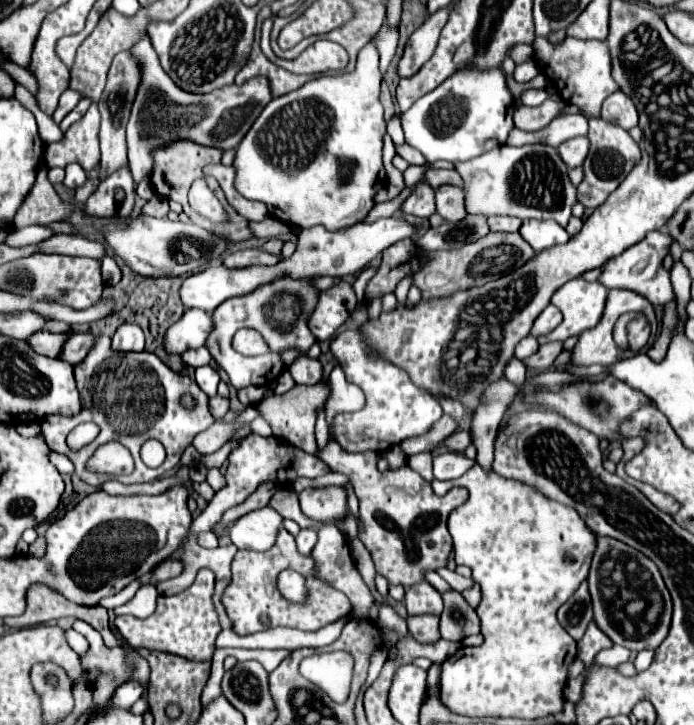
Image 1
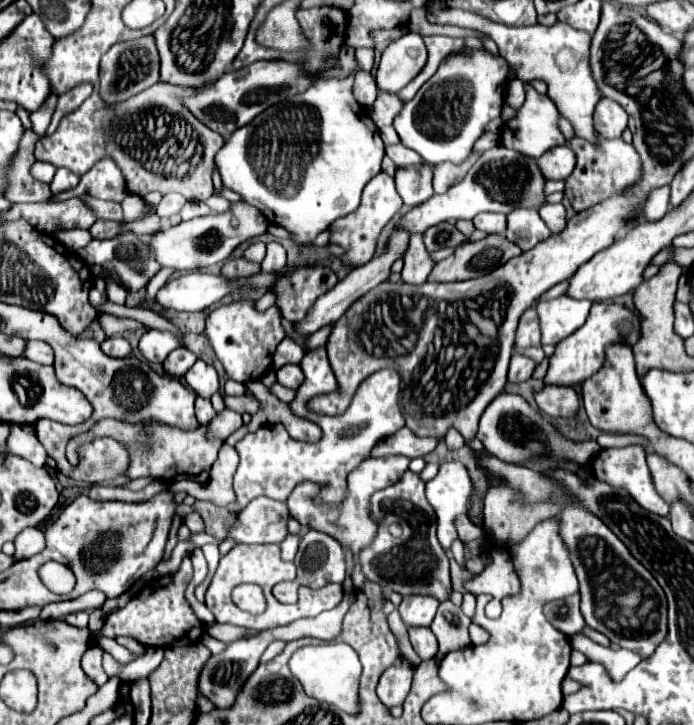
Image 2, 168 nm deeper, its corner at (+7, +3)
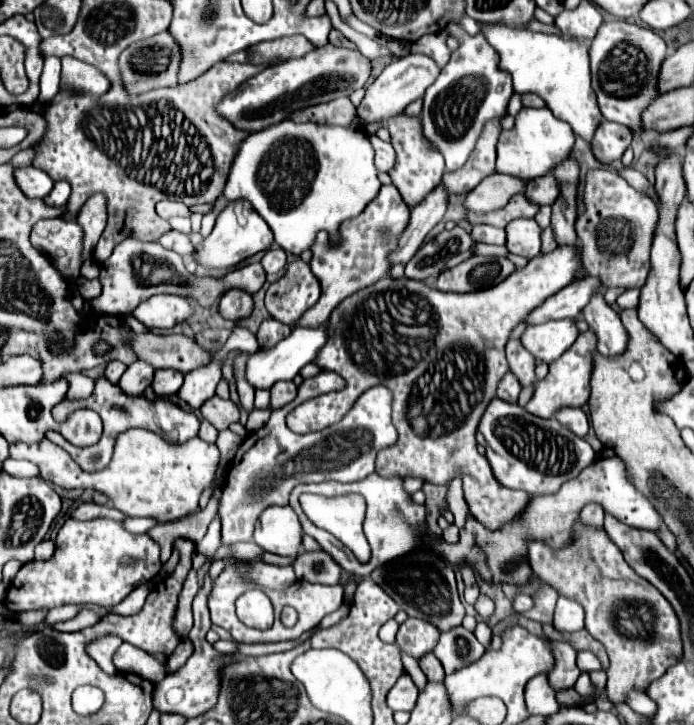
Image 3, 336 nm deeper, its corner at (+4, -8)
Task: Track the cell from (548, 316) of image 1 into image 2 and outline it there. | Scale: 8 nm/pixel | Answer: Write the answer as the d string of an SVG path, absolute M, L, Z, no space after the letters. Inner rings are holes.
M529 308L523 312L515 332L515 348L525 350L531 346L541 346L541 332L539 332L535 308Z

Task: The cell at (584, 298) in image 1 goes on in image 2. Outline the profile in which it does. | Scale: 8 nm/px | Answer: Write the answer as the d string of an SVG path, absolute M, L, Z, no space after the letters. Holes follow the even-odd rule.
M559 296L549 302L537 304L541 344L559 344L563 338L573 334L587 320L591 302L575 300L569 296Z

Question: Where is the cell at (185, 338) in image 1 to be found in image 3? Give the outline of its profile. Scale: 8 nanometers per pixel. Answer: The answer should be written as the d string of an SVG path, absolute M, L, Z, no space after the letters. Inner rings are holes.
M138 359L134 361L128 371L122 375L122 379L118 381L118 385L122 387L122 391L126 391L128 395L138 395L138 393L144 393L144 389L152 383L154 379L154 367L144 361L144 359Z

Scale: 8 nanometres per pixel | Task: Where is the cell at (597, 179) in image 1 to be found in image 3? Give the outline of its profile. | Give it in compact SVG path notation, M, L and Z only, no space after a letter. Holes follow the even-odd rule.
M604 167L588 169L580 197L584 209L576 219L576 233L586 251L584 269L592 275L606 275L606 287L618 287L618 285L628 289L642 287L650 269L650 245L654 235L654 223L658 221L658 209L652 197L642 191L636 191L634 187L628 185L626 179Z

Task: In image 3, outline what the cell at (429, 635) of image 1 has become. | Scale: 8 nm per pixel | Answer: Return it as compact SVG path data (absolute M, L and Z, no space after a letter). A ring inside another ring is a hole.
M426 653L426 655L420 659L420 667L422 667L422 671L426 673L428 681L440 681L440 679L444 679L442 663L434 657L434 653Z

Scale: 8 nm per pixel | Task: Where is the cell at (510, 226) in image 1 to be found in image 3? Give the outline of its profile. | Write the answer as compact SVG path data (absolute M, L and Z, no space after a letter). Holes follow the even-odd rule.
M474 225L472 227L472 237L480 243L496 243L496 245L506 245L506 231L494 225Z

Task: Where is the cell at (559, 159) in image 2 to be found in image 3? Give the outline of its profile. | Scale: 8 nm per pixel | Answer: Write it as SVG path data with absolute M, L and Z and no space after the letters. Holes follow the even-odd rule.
M554 175L530 179L526 183L526 195L536 205L552 205L560 197L560 181Z

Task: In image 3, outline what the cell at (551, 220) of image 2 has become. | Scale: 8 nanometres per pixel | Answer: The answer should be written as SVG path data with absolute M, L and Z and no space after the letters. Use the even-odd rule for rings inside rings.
M546 227L546 229L542 231L542 253L550 253L550 251L554 251L556 247L558 247L558 243L556 243L554 231L552 231L552 227Z

